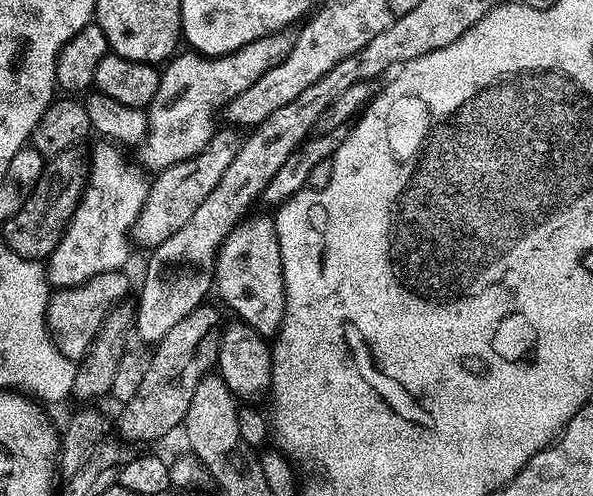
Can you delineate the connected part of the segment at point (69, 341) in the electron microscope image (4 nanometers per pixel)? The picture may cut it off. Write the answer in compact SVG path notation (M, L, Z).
M124 271L103 272L92 276L73 288L57 288L50 295L45 310L45 324L49 327L49 337L53 344L67 358L80 361L91 346L95 334L101 328L105 315L119 304L129 290L129 280Z

